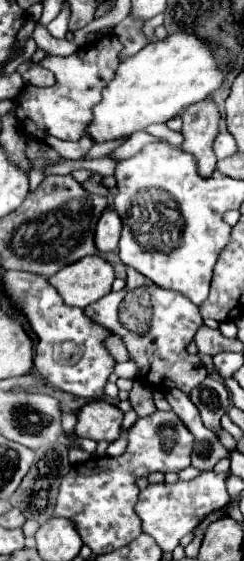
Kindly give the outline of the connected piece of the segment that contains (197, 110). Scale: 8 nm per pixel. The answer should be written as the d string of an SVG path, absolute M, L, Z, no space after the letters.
M205 98L203 102L187 106L181 118L183 118L181 132L185 136L181 148L197 158L197 168L201 176L211 176L217 164L217 158L213 154L213 140L219 134L221 118L217 104L211 98Z

